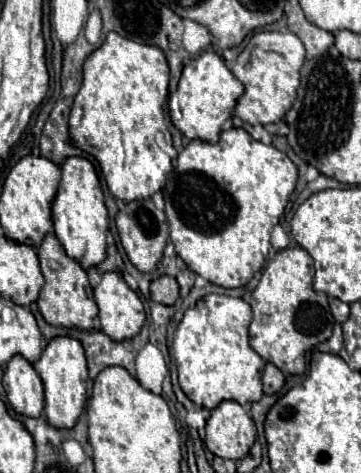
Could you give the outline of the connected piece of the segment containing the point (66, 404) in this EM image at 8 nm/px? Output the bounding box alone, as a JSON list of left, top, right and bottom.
[34,336,88,430]

